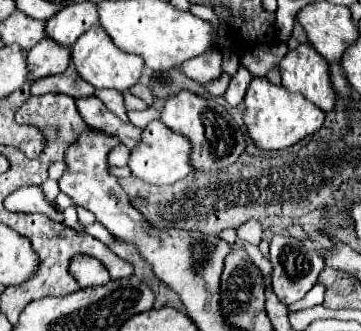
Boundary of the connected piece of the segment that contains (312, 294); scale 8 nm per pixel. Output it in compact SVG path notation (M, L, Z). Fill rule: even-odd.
M316 284L304 298L288 306L288 311L298 311L305 308L314 307L323 303L325 286Z

